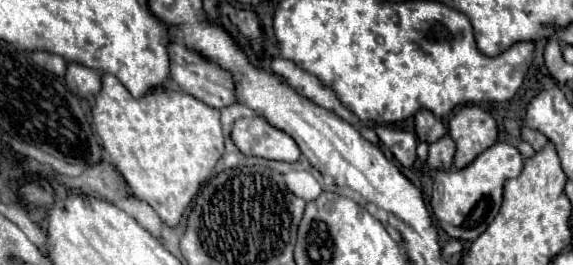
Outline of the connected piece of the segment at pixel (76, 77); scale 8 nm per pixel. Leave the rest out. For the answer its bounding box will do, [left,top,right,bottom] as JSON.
[65,63,101,97]

